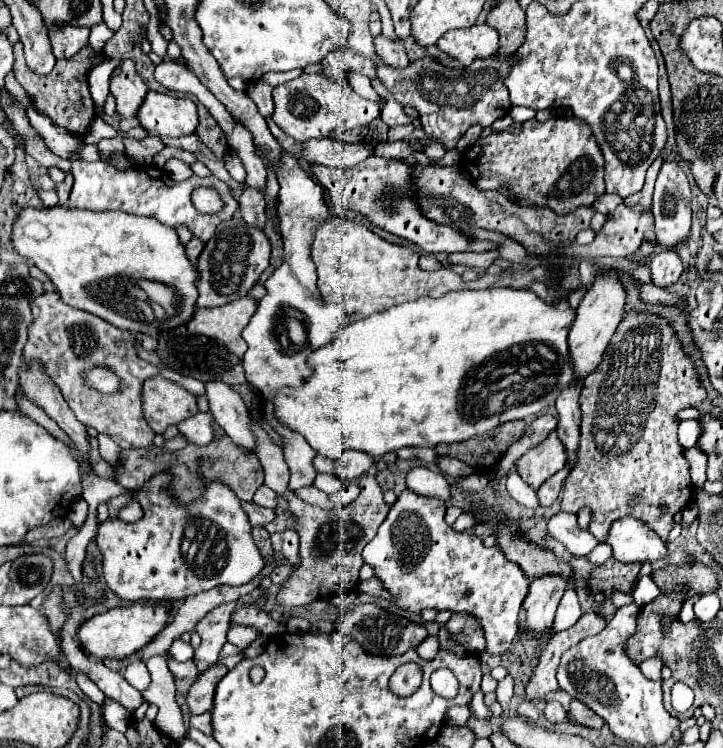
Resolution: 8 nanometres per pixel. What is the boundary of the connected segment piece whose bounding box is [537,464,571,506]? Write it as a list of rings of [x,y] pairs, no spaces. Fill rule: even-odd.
[[[565,464],[565,468],[563,468],[563,470],[555,472],[551,478],[547,478],[547,480],[539,486],[537,494],[539,494],[539,502],[541,502],[543,506],[549,506],[549,504],[553,504],[553,502],[557,500],[559,490],[561,490],[561,486],[563,486],[565,478],[569,476],[569,472],[571,472],[571,466],[567,466],[567,464]]]

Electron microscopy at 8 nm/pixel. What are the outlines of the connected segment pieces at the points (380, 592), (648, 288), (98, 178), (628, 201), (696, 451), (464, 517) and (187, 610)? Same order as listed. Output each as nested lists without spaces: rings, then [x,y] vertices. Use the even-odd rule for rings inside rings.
[[[375,576],[369,578],[369,580],[365,580],[365,582],[361,582],[361,584],[359,584],[359,590],[361,590],[363,594],[375,596],[375,598],[385,598],[385,600],[389,600],[389,602],[395,602],[395,598],[391,598],[391,592],[387,592],[385,586],[381,584],[381,580],[375,578]]]
[[[643,284],[643,290],[641,290],[641,296],[645,302],[649,304],[655,304],[655,302],[665,302],[665,304],[677,304],[679,302],[679,296],[677,294],[669,294],[653,284]]]
[[[73,162],[71,164],[71,172],[75,178],[75,184],[71,188],[69,194],[69,202],[67,208],[83,208],[83,210],[121,210],[127,214],[137,214],[137,216],[151,216],[167,226],[177,226],[177,224],[185,224],[189,226],[189,230],[199,236],[203,242],[207,242],[215,228],[231,218],[237,210],[237,200],[231,196],[229,186],[225,182],[219,182],[215,176],[209,178],[199,178],[199,176],[191,176],[189,180],[177,182],[173,178],[167,176],[165,170],[157,168],[157,166],[137,166],[131,170],[117,170],[115,166],[107,164],[107,162]],[[199,186],[207,186],[217,190],[217,194],[221,196],[221,200],[225,202],[223,210],[217,214],[201,214],[193,202],[191,202],[191,194],[195,188]]]
[[[657,156],[651,164],[651,168],[647,170],[647,178],[645,178],[645,186],[639,190],[639,194],[633,194],[631,198],[625,198],[623,204],[629,206],[631,210],[635,212],[649,212],[651,208],[651,198],[653,198],[653,184],[655,184],[655,178],[657,178],[657,172],[663,164],[663,158]]]
[[[692,447],[685,450],[685,457],[690,463],[690,476],[693,486],[701,488],[707,480],[707,454],[697,447]]]
[[[464,511],[461,516],[453,524],[453,528],[458,532],[465,532],[465,530],[473,527],[475,525],[475,520],[473,515]]]
[[[259,576],[245,584],[245,586],[227,586],[227,584],[219,584],[207,592],[199,592],[193,594],[189,598],[185,598],[177,610],[177,614],[173,614],[171,622],[165,626],[163,632],[159,632],[155,636],[153,642],[149,642],[143,650],[141,650],[141,658],[149,660],[155,654],[165,654],[171,646],[171,642],[175,638],[179,638],[183,632],[189,632],[195,628],[195,624],[215,606],[225,604],[225,602],[233,602],[239,600],[241,596],[253,592],[259,586]]]

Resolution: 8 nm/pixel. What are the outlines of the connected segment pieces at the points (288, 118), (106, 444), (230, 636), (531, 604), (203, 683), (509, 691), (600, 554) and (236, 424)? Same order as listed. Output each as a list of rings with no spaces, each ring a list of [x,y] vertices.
[[[301,74],[283,86],[273,90],[275,112],[273,122],[297,142],[307,142],[311,138],[329,138],[333,130],[351,130],[355,126],[367,126],[373,118],[379,116],[377,104],[365,108],[365,98],[361,98],[347,80],[333,80],[325,74]]]
[[[99,434],[99,454],[101,454],[101,458],[105,460],[105,462],[109,462],[109,464],[117,464],[119,460],[119,452],[121,452],[121,448],[119,446],[115,446],[115,442],[111,442],[111,438],[107,438],[107,436],[103,436],[103,434]]]
[[[229,624],[227,630],[227,642],[239,646],[241,650],[245,650],[255,638],[259,638],[259,630],[253,626],[241,626],[241,624]]]
[[[545,574],[535,578],[529,584],[529,592],[523,602],[527,610],[527,618],[521,622],[521,626],[533,634],[539,634],[545,628],[551,628],[555,610],[567,586],[569,586],[567,578],[559,574]]]
[[[215,664],[209,670],[205,670],[189,688],[187,704],[191,714],[203,714],[213,710],[213,698],[215,698],[215,686],[219,680],[227,674],[227,666]]]
[[[505,676],[501,682],[499,682],[499,686],[497,686],[497,702],[503,706],[503,708],[507,708],[509,706],[509,700],[511,700],[511,696],[513,696],[513,686],[515,686],[515,680],[513,680],[513,676]]]
[[[600,542],[587,555],[587,559],[597,565],[603,564],[606,560],[612,557],[612,548],[605,542]]]
[[[207,382],[205,394],[209,398],[209,408],[217,424],[235,440],[235,444],[253,450],[255,438],[249,432],[249,412],[241,396],[223,382]]]

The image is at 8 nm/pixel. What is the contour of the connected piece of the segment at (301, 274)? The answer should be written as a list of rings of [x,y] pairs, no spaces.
[[[281,150],[275,170],[281,186],[277,210],[281,220],[279,230],[285,242],[285,252],[283,252],[283,264],[265,282],[267,288],[265,298],[259,302],[257,312],[243,330],[243,338],[249,346],[243,358],[243,366],[247,382],[255,386],[263,396],[265,420],[283,438],[285,462],[291,470],[291,482],[289,482],[291,490],[299,490],[303,486],[313,484],[317,476],[313,468],[313,458],[317,454],[315,450],[311,450],[311,446],[305,442],[303,436],[299,436],[283,422],[279,422],[279,418],[273,412],[273,400],[283,388],[297,388],[303,386],[303,382],[307,382],[307,378],[313,374],[313,368],[309,366],[307,358],[317,348],[325,346],[335,336],[335,332],[343,330],[349,324],[349,320],[343,306],[323,302],[315,286],[317,274],[315,274],[315,264],[311,260],[311,240],[315,230],[331,218],[323,188],[313,180],[309,172],[305,172],[299,166],[297,158],[287,150]]]

